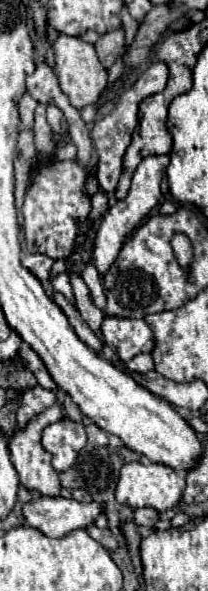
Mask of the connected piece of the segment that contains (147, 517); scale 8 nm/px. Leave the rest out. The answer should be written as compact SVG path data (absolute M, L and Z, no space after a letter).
M145 507L145 509L137 509L135 511L135 525L139 527L153 527L157 521L159 521L159 513L151 507Z

